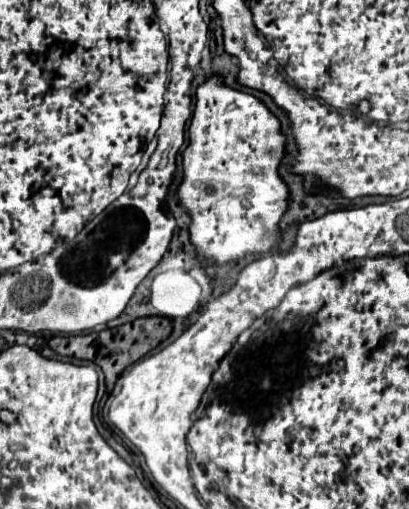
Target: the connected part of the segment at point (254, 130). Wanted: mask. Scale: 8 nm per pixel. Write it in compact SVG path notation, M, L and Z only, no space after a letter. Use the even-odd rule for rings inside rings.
M218 76L208 78L195 92L195 106L190 119L189 145L182 152L184 180L178 188L180 204L190 212L190 240L198 258L226 264L246 252L266 252L280 238L278 222L286 212L288 188L278 176L278 164L284 156L284 136L280 122L270 110L250 94L226 88Z

